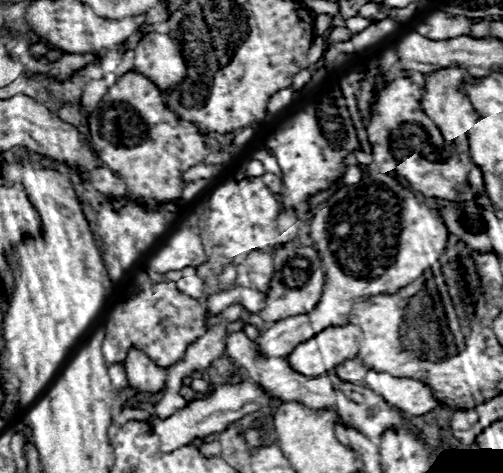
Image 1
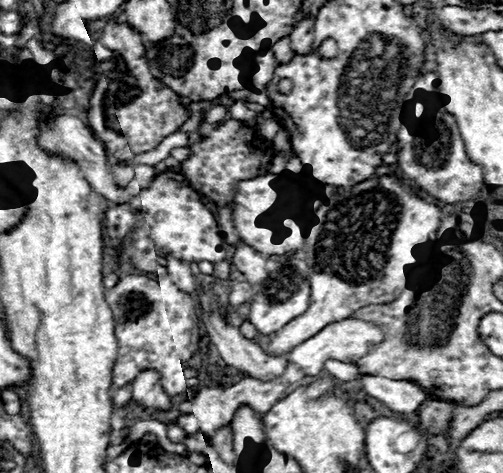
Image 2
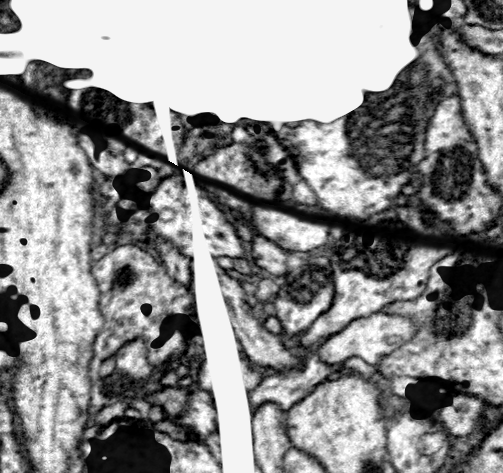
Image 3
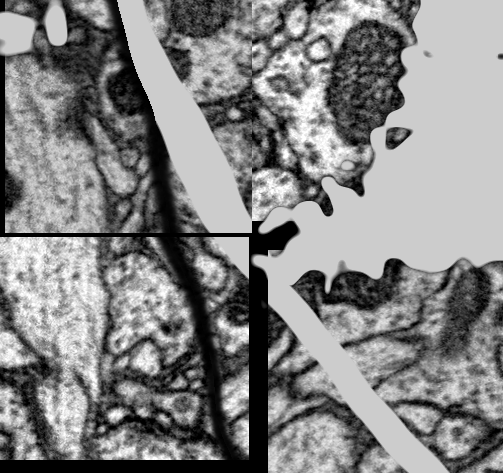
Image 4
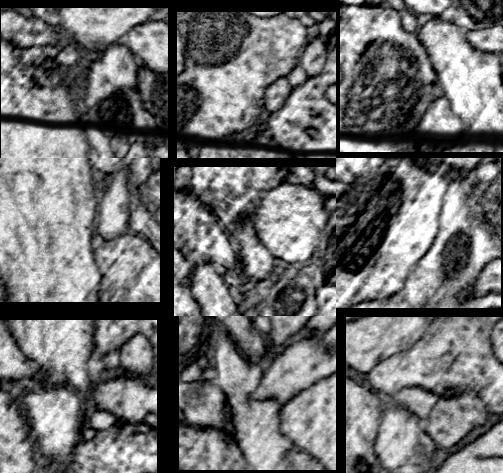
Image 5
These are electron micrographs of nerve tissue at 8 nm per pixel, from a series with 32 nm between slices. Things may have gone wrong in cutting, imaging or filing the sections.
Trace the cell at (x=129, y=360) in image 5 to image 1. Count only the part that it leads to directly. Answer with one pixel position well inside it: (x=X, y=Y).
(x=141, y=372)

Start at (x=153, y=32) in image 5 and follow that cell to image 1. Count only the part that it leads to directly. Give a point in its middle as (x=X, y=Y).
(x=158, y=60)

